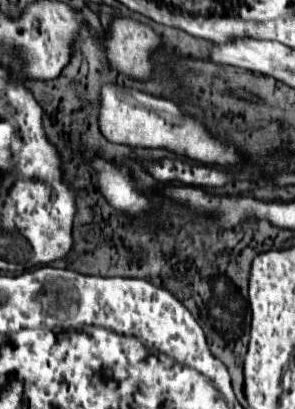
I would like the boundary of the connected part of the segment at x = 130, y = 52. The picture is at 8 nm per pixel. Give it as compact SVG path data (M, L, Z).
M115 18L105 46L107 58L115 70L141 80L151 76L153 66L149 54L159 46L159 38L147 24L131 18Z

